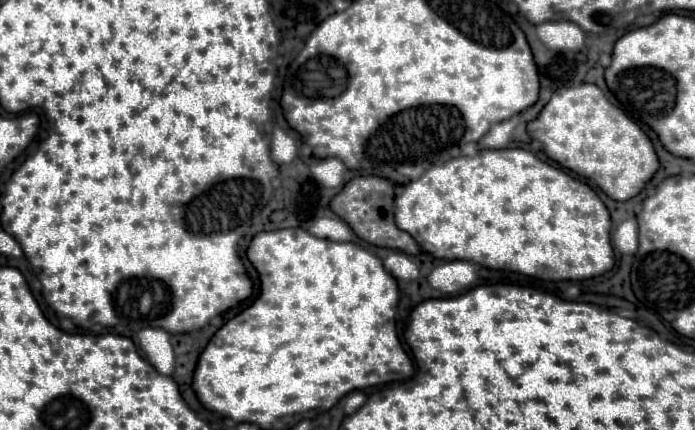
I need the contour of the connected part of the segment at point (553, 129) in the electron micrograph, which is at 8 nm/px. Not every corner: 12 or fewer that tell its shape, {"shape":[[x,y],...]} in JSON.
{"shape":[[593,83],[559,87],[531,139],[615,201],[659,167]]}

